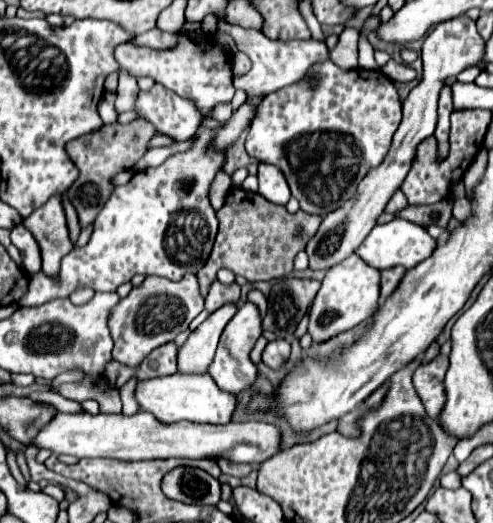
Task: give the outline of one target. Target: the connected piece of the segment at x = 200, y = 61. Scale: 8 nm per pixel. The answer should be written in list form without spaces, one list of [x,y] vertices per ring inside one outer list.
[[[179,34],[179,46],[173,50],[153,50],[149,46],[121,44],[115,48],[115,58],[119,66],[133,76],[151,76],[155,82],[173,90],[181,98],[195,102],[203,118],[209,118],[213,108],[221,102],[231,102],[235,86],[231,80],[231,58],[217,50],[211,36],[205,36],[199,42],[193,42],[187,34]]]

